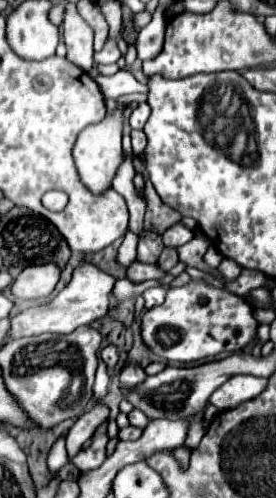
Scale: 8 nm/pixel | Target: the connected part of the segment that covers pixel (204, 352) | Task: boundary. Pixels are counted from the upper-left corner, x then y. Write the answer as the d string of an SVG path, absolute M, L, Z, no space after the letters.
M191 278L181 288L169 288L165 302L145 312L141 334L153 354L171 362L195 362L221 352L233 354L255 344L259 322L253 316L253 306L245 298L215 288L205 280Z

